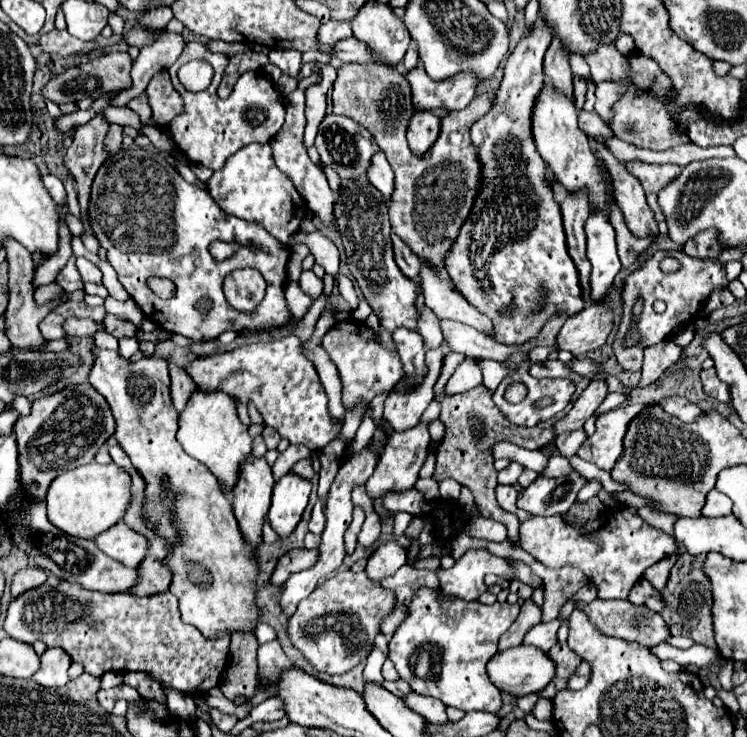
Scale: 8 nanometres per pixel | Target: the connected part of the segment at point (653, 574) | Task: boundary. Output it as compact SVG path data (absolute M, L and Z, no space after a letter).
M670 555L670 557L662 559L660 563L648 567L648 569L644 571L644 577L650 581L650 585L652 585L654 589L658 589L658 591L664 589L664 583L668 583L668 575L670 575L672 567L676 565L676 559L678 559L676 555Z

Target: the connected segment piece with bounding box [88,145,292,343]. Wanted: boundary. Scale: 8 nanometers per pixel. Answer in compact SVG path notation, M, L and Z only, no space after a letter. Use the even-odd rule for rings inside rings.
M134 145L110 155L108 163L102 163L92 183L88 219L100 247L106 249L118 281L142 309L144 317L158 323L164 331L180 333L194 343L204 343L218 339L224 331L274 331L292 321L284 297L290 259L288 247L278 239L272 239L260 223L244 223L244 219L224 215L224 211L212 203L208 191L202 191L180 177L168 159L168 153ZM214 241L240 243L240 249L232 257L216 261L208 251ZM248 243L254 243L258 249L248 249ZM242 267L258 269L268 283L266 297L252 313L234 309L226 301L222 289L224 277ZM150 277L172 279L178 287L176 297L160 299L148 287ZM200 299L210 299L212 307L208 311L198 309Z

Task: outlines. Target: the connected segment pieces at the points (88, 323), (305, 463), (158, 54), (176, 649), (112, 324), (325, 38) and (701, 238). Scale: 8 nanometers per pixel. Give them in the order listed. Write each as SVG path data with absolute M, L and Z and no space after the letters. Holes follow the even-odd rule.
M68 317L62 325L66 337L90 337L96 333L98 323L92 319L78 319L78 317Z
M310 457L298 461L294 467L292 467L292 473L294 475L302 475L302 479L312 479L314 477L314 471L312 471L312 463L310 463Z
M166 31L158 41L140 49L138 59L134 61L131 70L133 85L130 89L115 96L111 105L126 106L133 98L142 94L156 71L168 69L182 53L184 39L180 33Z
M62 581L56 587L42 585L32 591L26 591L14 599L8 607L4 629L12 639L32 643L36 639L44 641L48 647L62 647L74 663L82 663L84 671L96 679L102 679L104 673L122 673L122 671L140 671L150 679L162 685L162 689L176 689L182 693L208 693L218 687L226 671L226 655L230 649L230 637L220 635L220 639L204 639L204 635L184 623L178 611L178 599L170 591L164 595L136 597L130 593L100 593L88 591L76 583ZM66 613L80 613L76 619L70 619Z
M106 315L104 319L104 325L106 325L106 333L114 335L116 339L122 339L122 337L132 337L136 333L136 327L132 323L126 323L126 321L120 321L118 317L114 315Z
M328 21L324 25L320 25L320 31L316 35L320 45L326 47L336 47L336 43L340 39L348 39L352 37L352 29L350 29L350 21Z
M710 229L692 237L682 249L688 255L700 257L700 259L718 259L718 255L722 253L722 249L718 245L718 239L716 239L716 231L710 231Z

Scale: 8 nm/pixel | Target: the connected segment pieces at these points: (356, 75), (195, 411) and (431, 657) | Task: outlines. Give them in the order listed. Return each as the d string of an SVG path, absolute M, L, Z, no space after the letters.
M382 63L340 65L332 91L332 107L336 115L352 117L356 123L364 125L394 169L396 189L390 199L392 233L396 233L422 261L438 267L444 265L442 259L454 243L460 225L466 221L480 185L480 165L470 145L470 125L488 113L492 95L482 93L474 97L466 109L452 111L443 117L436 143L422 157L410 153L406 145L406 127L408 119L414 115L414 107L406 77L396 67L384 67Z
M196 389L188 407L180 415L180 429L176 439L190 457L198 459L212 471L212 475L220 481L222 491L230 495L240 475L240 463L244 463L252 451L252 437L248 435L248 427L238 419L236 403L222 391L204 393Z
M418 589L412 603L410 603L410 617L398 627L390 641L390 653L388 657L394 661L396 671L404 681L410 683L410 687L416 693L430 695L440 699L444 705L452 705L462 711L492 711L498 713L502 707L500 691L486 673L486 663L490 657L498 651L498 639L518 617L520 605L514 603L494 603L494 605L482 605L478 601L438 601L438 591L430 589Z

